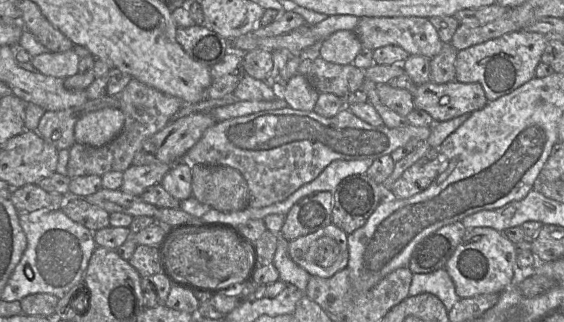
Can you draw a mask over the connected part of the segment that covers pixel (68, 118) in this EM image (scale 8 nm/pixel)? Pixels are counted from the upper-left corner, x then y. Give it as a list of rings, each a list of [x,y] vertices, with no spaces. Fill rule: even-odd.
[[[119,95],[87,100],[84,104],[65,110],[45,111],[36,131],[57,150],[75,144],[74,126],[83,115],[104,108],[119,108]]]

